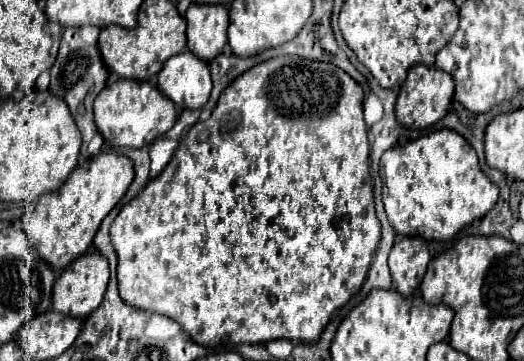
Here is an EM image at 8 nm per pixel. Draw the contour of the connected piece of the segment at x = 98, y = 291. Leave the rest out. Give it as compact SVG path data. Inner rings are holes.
M97 252L83 254L81 258L77 258L77 262L73 262L73 266L67 266L61 272L61 276L55 280L53 308L63 312L63 314L69 314L73 318L85 320L103 302L107 282L109 282L109 262L105 262L105 258L101 254L97 254Z

